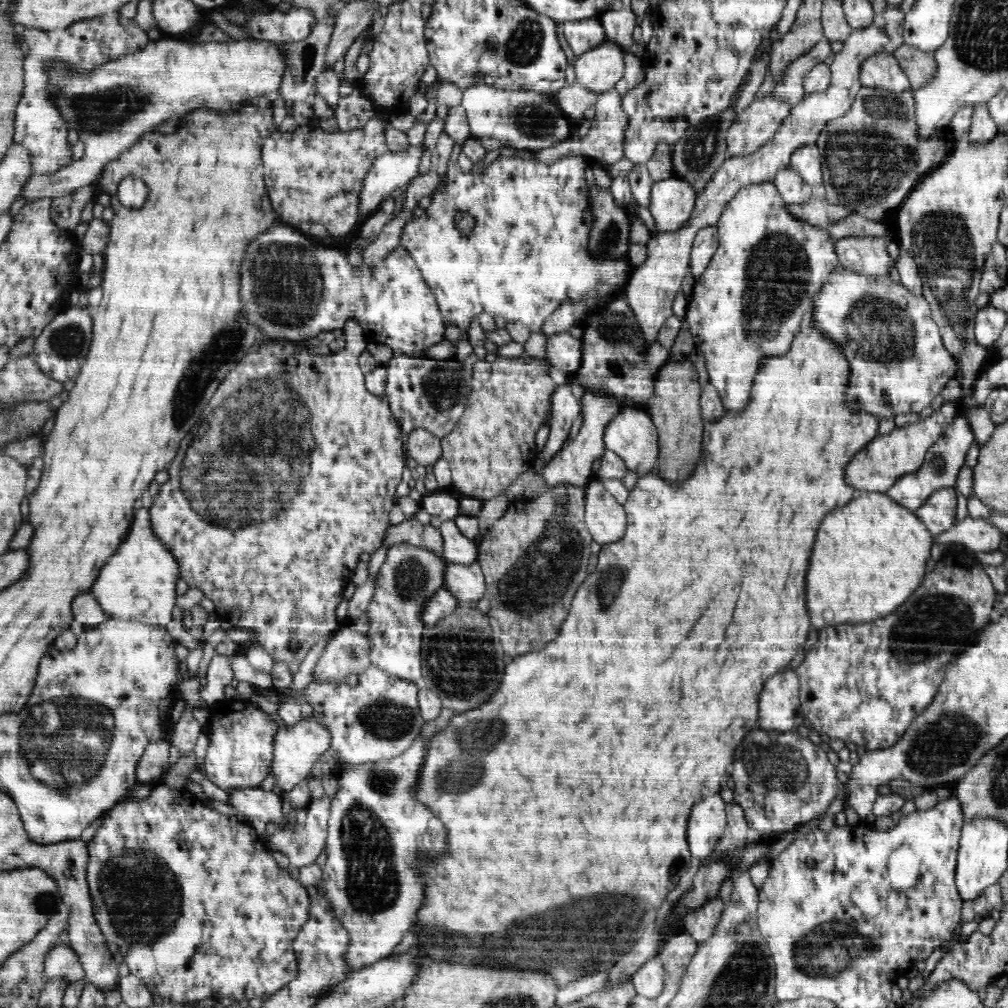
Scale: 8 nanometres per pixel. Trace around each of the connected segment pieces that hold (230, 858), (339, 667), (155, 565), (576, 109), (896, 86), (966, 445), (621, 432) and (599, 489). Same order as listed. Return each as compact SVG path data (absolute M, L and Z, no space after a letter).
M154 784L149 796L141 799L130 799L119 802L107 811L106 816L103 818L102 825L96 830L96 834L94 834L92 840L87 844L89 854L87 864L87 883L89 884L93 913L96 917L96 922L105 938L114 938L114 942L118 944L120 950L119 959L125 962L127 966L130 966L129 972L132 975L141 978L153 995L158 994L158 996L161 996L165 1000L183 1004L194 1004L205 998L222 998L222 996L224 996L224 998L234 998L234 1000L242 1000L242 998L266 998L266 996L276 994L276 991L282 989L286 983L292 982L294 979L297 972L297 962L296 955L293 952L293 940L296 938L298 932L300 932L301 926L304 926L304 923L308 919L311 889L305 887L299 879L296 880L292 878L287 869L283 869L278 865L276 859L273 857L273 852L270 851L265 844L265 836L258 835L258 832L256 832L247 821L239 821L232 815L229 816L228 814L223 814L215 809L207 807L185 787L169 787L168 785Z
M344 624L328 639L311 680L339 683L345 681L350 672L359 674L370 664L368 637Z
M138 508L135 520L124 546L120 546L120 554L116 554L116 558L112 558L112 562L100 570L100 578L96 578L91 595L99 602L109 620L139 620L166 626L172 620L172 608L178 598L175 586L179 579L180 562L174 551L152 529L149 510Z
M576 82L560 88L557 93L551 95L556 105L566 113L572 122L576 123L583 119L585 110L595 106L598 93L589 92L584 86Z
M893 53L872 54L863 62L859 78L862 79L862 86L881 88L893 93L911 90L911 82Z
M961 409L959 416L952 421L951 425L947 426L944 434L928 449L922 466L918 470L898 478L887 490L886 494L890 498L895 499L896 502L903 504L904 507L911 508L915 512L925 504L924 502L934 492L938 492L942 488L955 487L958 472L964 466L964 458L966 458L966 452L968 452L972 442L972 429L969 428L968 420L965 420L965 414L963 414L963 409Z
M629 407L618 411L605 424L605 448L624 459L628 470L639 474L655 470L659 461L659 436L652 417L645 410Z
M594 478L586 484L584 502L585 525L594 542L604 545L624 535L628 515L601 480Z

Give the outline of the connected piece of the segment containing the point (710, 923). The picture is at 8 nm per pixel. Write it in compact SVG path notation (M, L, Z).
M719 896L706 900L706 904L702 904L700 908L688 910L684 914L682 930L695 938L698 944L708 940L714 934L724 907L724 902L719 899Z

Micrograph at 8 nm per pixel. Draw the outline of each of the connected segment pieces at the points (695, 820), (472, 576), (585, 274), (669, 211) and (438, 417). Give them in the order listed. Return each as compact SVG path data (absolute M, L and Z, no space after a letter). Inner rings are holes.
M710 796L692 806L688 820L688 846L692 846L694 858L713 856L727 825L726 804L720 796Z
M447 563L446 589L460 603L475 605L486 594L486 581L480 563L469 565Z
M568 155L561 159L556 159L552 163L538 163L535 159L524 160L520 157L503 157L500 156L493 163L488 165L482 173L473 173L472 171L464 173L457 163L449 164L445 167L443 177L439 180L436 186L436 194L434 194L434 202L428 208L428 216L426 218L411 218L406 219L400 236L402 236L402 246L406 246L406 250L412 254L412 259L421 271L426 284L435 295L435 298L440 306L442 317L444 317L444 325L450 324L458 326L462 331L469 328L470 319L482 312L490 313L493 317L502 318L507 323L520 322L527 326L531 331L540 331L544 321L561 306L565 300L580 299L588 295L594 295L594 291L602 291L604 295L614 295L622 293L624 285L628 281L633 267L629 262L620 262L619 265L604 266L596 265L589 259L589 254L586 254L586 240L589 238L591 224L591 216L589 216L589 208L585 202L585 186L586 178L584 170L587 166L591 166L591 161L583 156ZM457 211L466 211L471 214L475 220L475 228L468 236L462 236L456 231L454 215Z
M676 176L653 183L648 206L658 232L680 230L690 218L696 199L694 187Z
M395 354L386 364L387 383L385 386L385 396L392 414L400 427L404 436L416 430L416 428L426 428L428 432L435 434L440 439L444 434L448 434L457 423L457 420L464 414L468 396L477 382L472 377L472 368L464 366L464 362L452 359L432 359L428 357L416 358L408 354Z

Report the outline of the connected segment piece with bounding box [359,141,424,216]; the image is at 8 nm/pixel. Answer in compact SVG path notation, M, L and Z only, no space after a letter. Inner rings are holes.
M423 141L400 151L388 151L368 170L366 186L362 190L359 214L370 215L379 210L380 203L396 188L406 186L418 172L424 152Z

